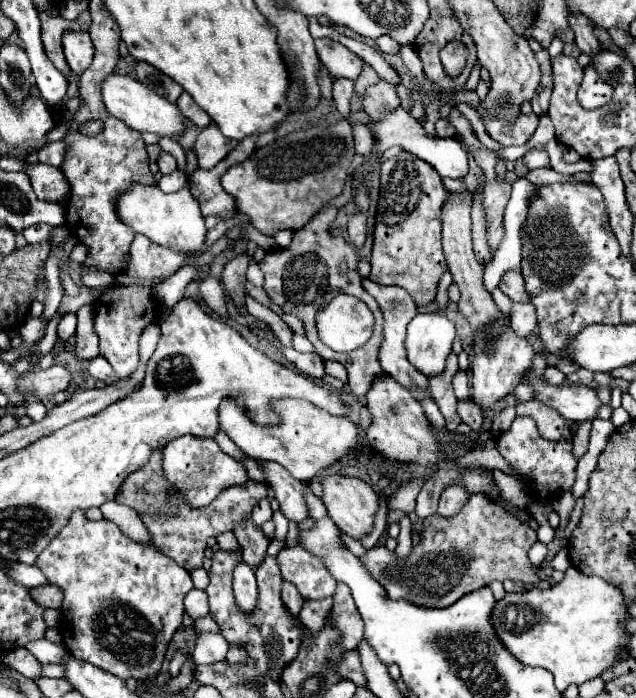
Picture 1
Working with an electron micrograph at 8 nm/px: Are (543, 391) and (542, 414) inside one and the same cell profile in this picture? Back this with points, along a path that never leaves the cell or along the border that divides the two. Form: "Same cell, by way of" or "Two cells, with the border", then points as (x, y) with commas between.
Two cells, with the border (533, 400), (548, 404), (548, 407), (558, 411), (562, 417), (576, 423)

